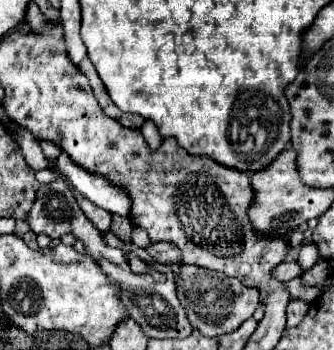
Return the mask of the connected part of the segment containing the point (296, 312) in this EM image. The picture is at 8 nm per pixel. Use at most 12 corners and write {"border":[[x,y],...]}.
{"border":[[293,299],[287,307],[287,327],[303,319],[309,303]]}

